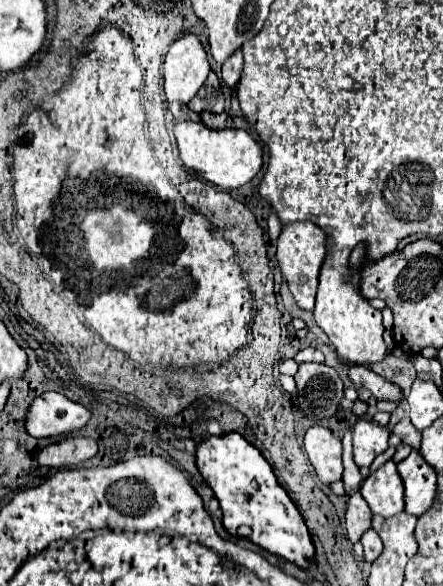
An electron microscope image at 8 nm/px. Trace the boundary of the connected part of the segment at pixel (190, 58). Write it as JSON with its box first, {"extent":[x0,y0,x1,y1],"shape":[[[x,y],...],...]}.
{"extent":[163,35,209,103],"shape":[[[197,35],[179,37],[167,51],[163,61],[163,85],[167,101],[189,103],[209,73],[207,53]]]}

